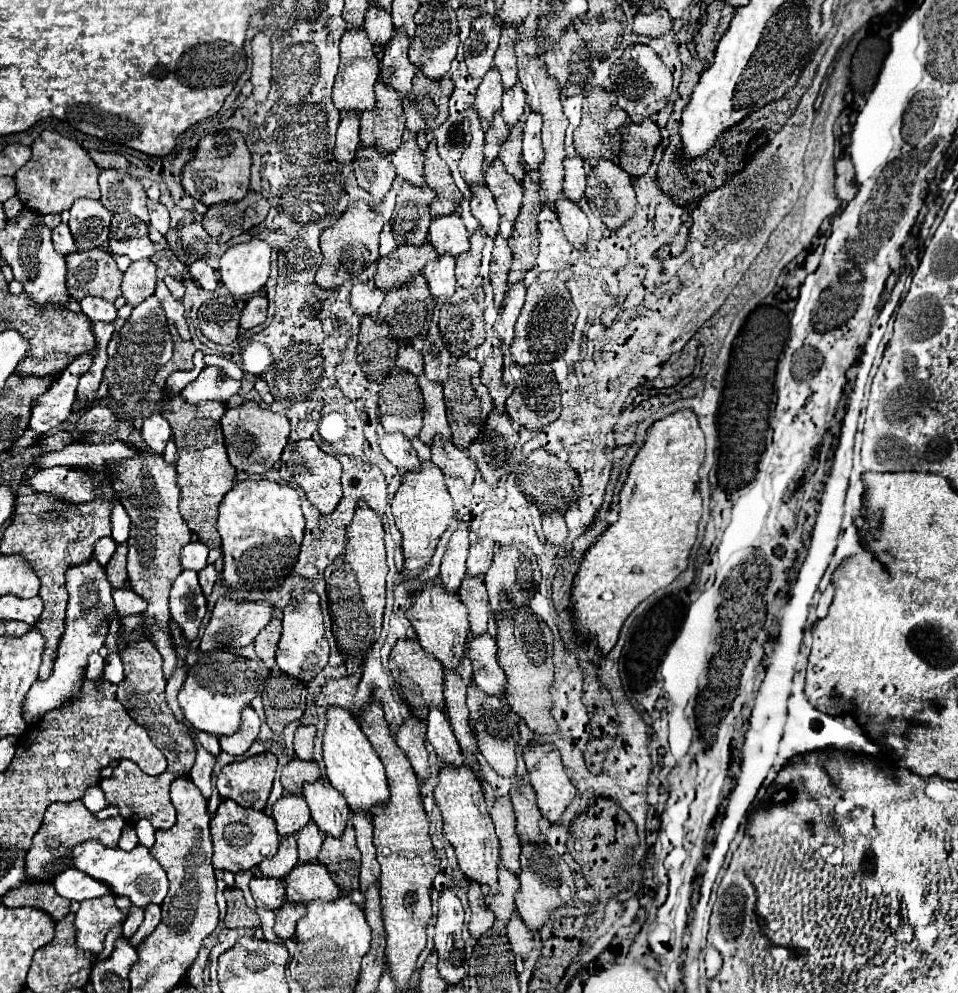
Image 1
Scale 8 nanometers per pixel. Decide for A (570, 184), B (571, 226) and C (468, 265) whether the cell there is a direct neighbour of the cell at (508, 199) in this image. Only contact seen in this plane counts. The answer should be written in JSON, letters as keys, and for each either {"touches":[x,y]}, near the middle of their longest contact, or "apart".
{"A":"apart","B":"apart","C":"apart"}

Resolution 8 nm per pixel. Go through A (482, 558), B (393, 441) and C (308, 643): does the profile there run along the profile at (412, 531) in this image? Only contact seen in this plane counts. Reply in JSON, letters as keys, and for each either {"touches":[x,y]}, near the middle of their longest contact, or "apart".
{"A":"apart","B":{"touches":[414,469]},"C":"apart"}

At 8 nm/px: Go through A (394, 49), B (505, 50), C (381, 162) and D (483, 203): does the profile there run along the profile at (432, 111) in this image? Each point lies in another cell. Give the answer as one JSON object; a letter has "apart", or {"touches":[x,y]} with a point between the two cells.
{"A":{"touches":[411,85]},"B":"apart","C":"apart","D":"apart"}

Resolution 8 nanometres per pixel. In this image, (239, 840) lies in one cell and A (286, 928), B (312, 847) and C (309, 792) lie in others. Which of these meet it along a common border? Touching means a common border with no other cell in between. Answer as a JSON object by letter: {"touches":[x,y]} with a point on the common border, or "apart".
{"A":"apart","B":"apart","C":"apart"}

